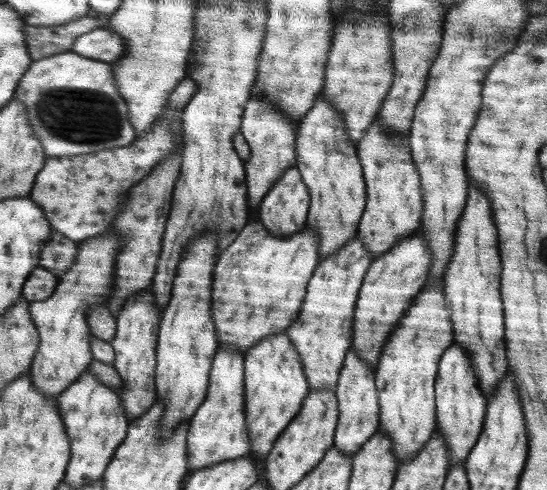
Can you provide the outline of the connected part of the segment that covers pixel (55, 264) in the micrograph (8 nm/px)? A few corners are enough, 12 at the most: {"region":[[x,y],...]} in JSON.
{"region":[[54,231],[37,264],[61,279],[82,241]]}

